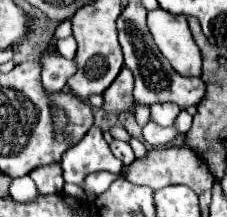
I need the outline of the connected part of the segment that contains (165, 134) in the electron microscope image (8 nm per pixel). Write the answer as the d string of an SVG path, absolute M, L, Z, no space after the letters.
M148 122L144 126L144 140L150 144L150 146L166 146L168 142L172 142L174 138L178 136L178 130L176 128L162 128L162 126L156 126L152 122Z

